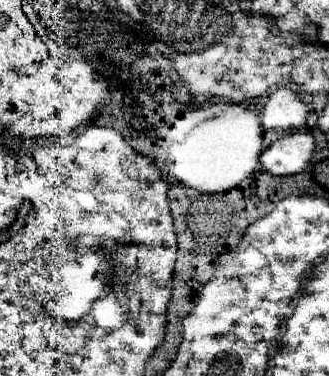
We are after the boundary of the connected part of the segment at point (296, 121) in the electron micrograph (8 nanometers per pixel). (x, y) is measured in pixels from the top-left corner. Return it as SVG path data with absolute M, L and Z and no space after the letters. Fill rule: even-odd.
M282 87L270 93L262 109L262 125L276 131L294 131L306 125L308 111L308 105L300 99L298 93Z

